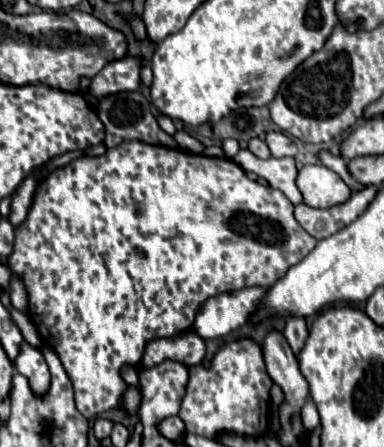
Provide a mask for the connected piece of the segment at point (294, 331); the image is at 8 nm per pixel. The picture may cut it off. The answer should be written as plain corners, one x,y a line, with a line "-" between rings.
289,318
285,324
283,336
295,354
301,352
301,348
305,346
305,336
307,336
305,318

